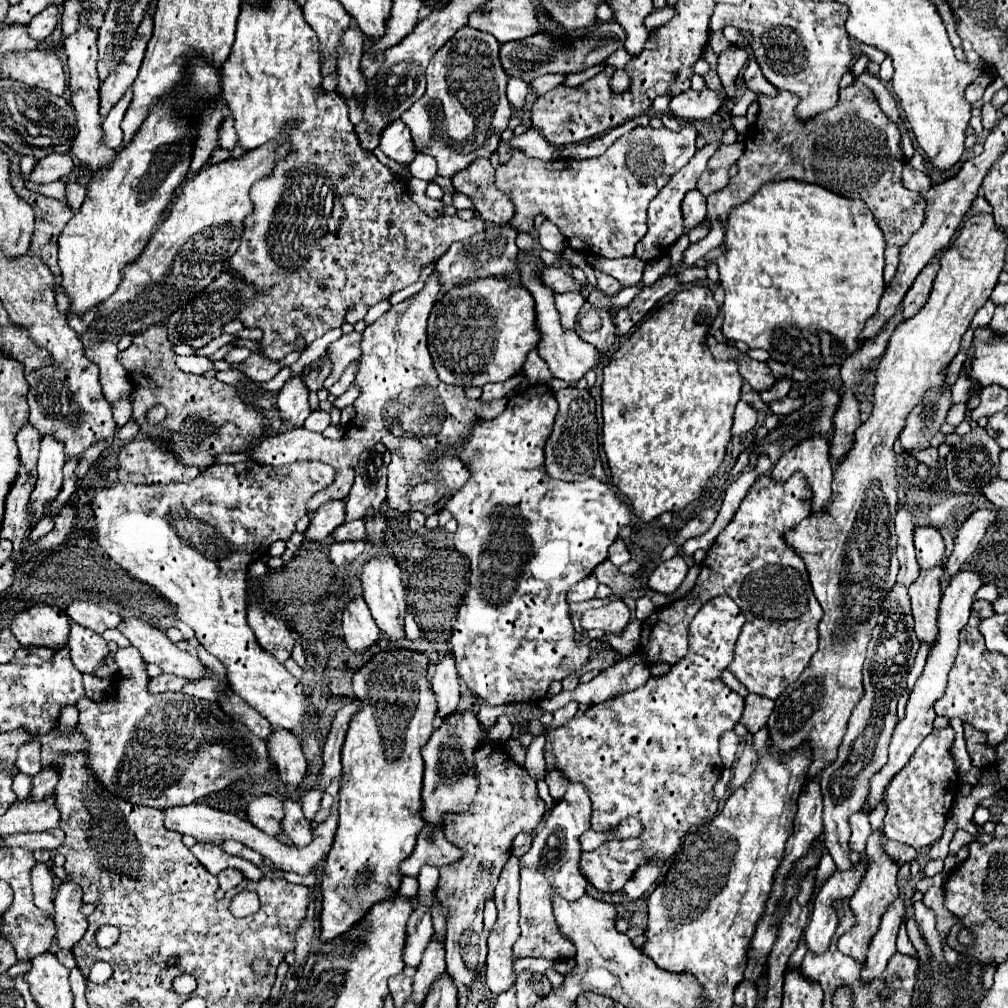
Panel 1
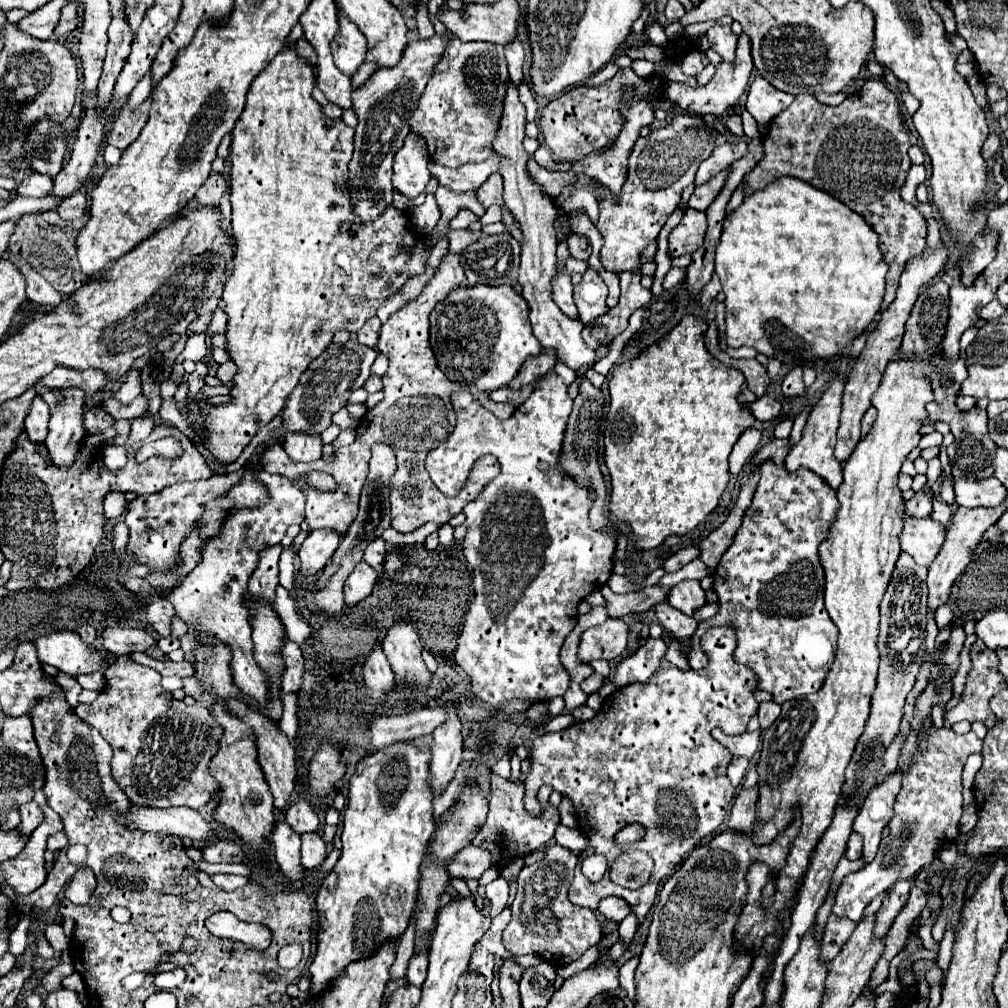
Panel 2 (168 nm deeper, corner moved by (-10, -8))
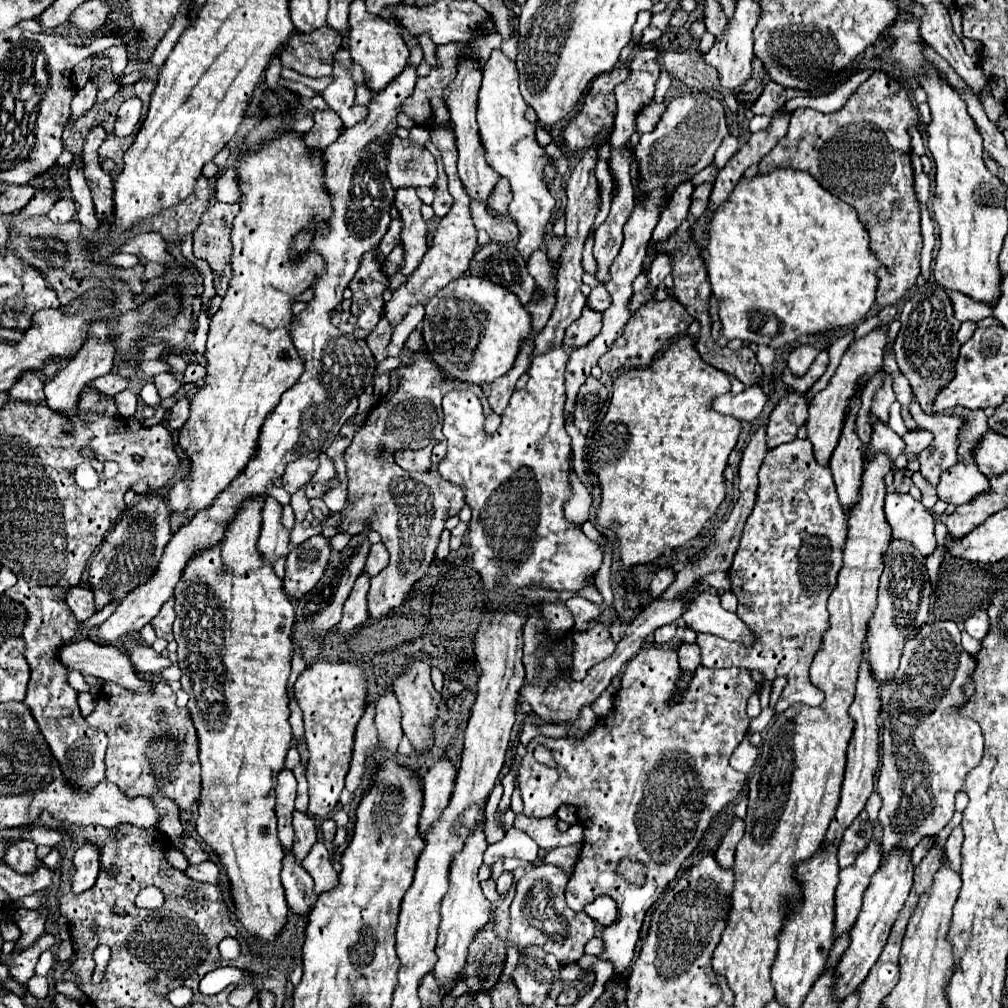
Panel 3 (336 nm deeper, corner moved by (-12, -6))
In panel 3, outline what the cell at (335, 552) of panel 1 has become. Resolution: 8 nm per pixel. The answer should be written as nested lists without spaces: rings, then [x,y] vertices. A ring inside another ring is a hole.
[[[362,574],[360,578],[356,578],[354,588],[348,596],[348,600],[344,602],[344,616],[338,624],[338,632],[346,638],[352,636],[354,630],[366,622],[368,618],[368,610],[366,610],[366,592],[368,592],[368,584],[370,578],[366,574]]]

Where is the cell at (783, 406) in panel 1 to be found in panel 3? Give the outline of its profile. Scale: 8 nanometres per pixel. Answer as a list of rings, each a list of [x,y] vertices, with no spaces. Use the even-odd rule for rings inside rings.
[[[746,386],[740,394],[726,392],[724,396],[716,396],[712,402],[714,410],[718,410],[720,414],[752,422],[766,406],[766,394],[758,386]]]

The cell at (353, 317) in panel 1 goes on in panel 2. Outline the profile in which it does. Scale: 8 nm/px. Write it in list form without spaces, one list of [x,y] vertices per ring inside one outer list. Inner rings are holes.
[[[370,318],[370,322],[366,322],[360,330],[358,330],[358,342],[366,344],[370,348],[376,348],[378,342],[378,332],[380,332],[380,320],[378,318]]]

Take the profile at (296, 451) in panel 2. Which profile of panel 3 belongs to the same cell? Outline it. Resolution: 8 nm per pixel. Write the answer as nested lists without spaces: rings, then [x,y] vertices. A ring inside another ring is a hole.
[[[294,460],[294,462],[290,462],[286,466],[284,476],[282,476],[284,490],[288,494],[298,492],[302,486],[310,484],[316,470],[318,470],[318,460]]]

